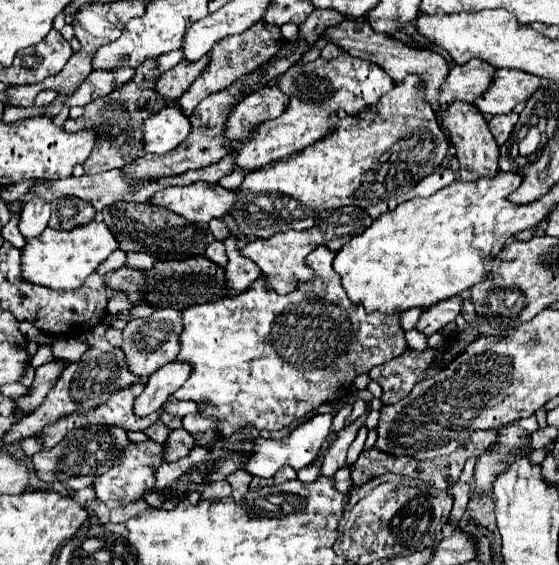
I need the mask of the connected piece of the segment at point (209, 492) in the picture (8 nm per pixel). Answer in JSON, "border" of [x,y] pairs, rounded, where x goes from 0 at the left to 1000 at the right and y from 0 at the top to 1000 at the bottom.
{"border":[[[397,850],[397,853],[386,853],[386,857],[376,857],[365,871],[361,871],[361,881],[365,885],[394,885],[394,881],[404,881],[415,874],[415,860]]]}

